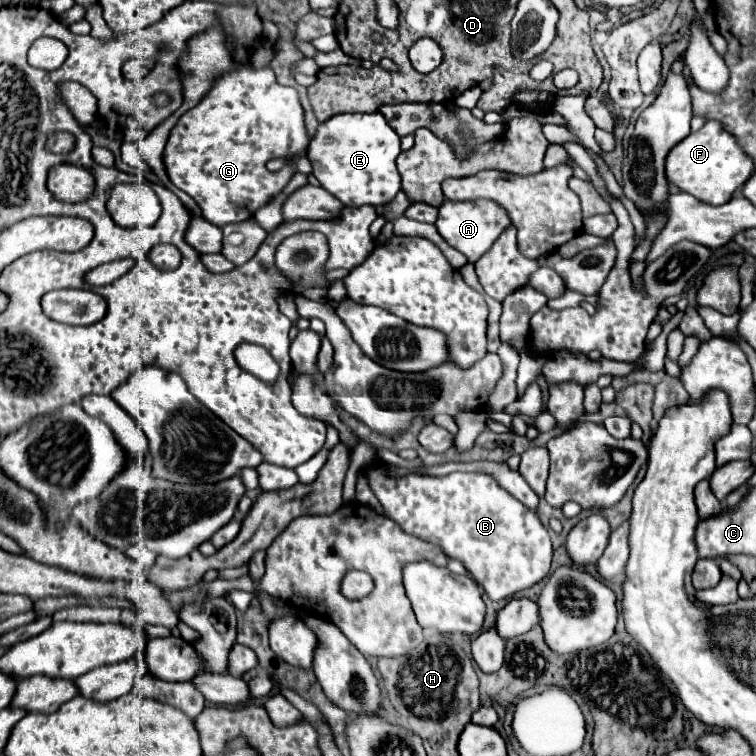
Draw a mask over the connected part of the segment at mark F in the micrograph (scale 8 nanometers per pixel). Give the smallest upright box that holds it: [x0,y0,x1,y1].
[666,120,752,206]

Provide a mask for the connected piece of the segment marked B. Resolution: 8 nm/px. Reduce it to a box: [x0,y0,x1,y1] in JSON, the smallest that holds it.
[366,464,552,600]

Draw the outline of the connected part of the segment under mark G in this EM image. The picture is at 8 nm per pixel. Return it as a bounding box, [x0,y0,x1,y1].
[164,36,308,226]

